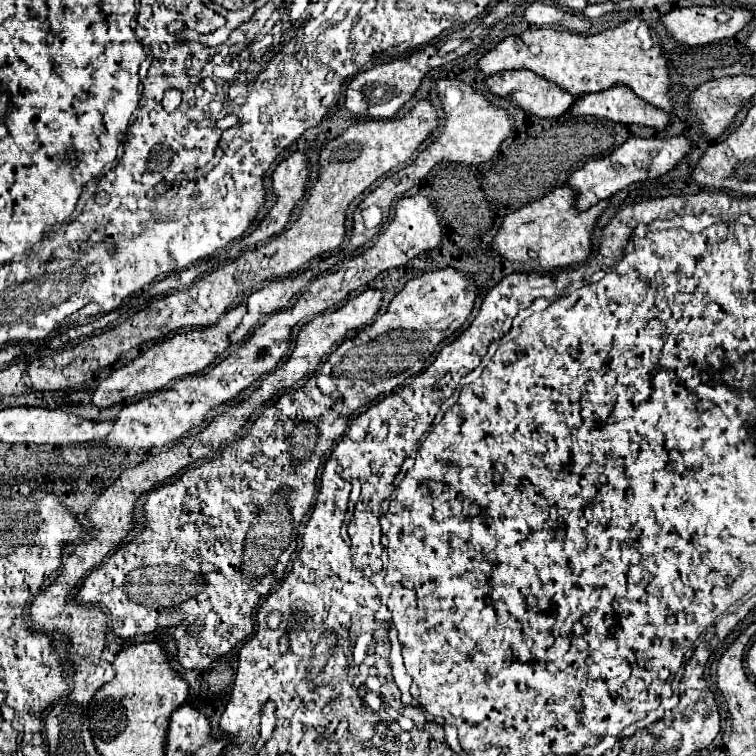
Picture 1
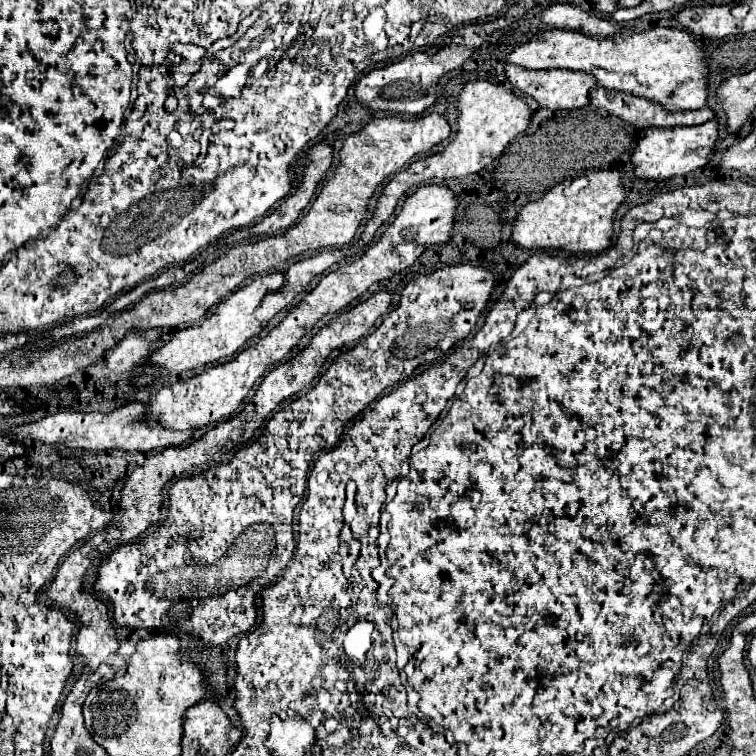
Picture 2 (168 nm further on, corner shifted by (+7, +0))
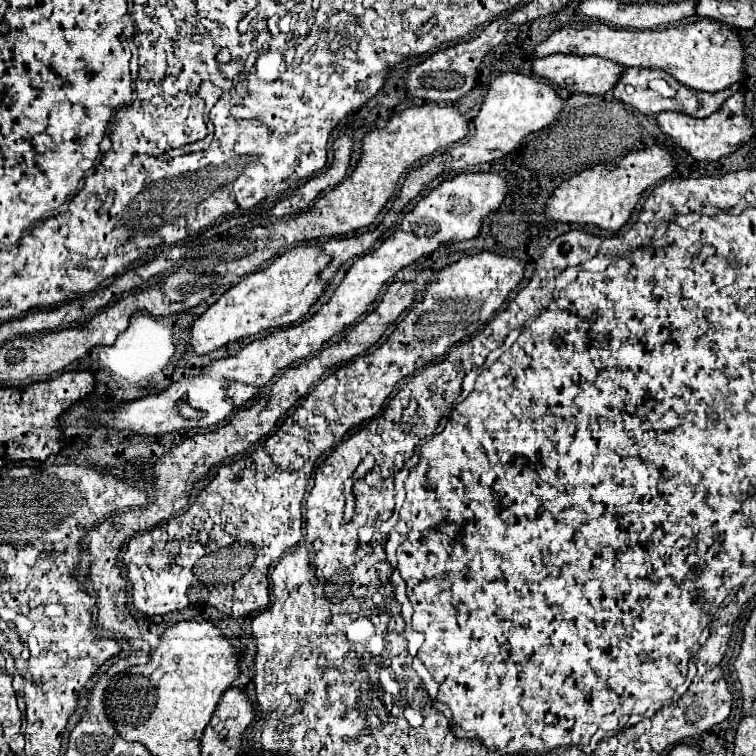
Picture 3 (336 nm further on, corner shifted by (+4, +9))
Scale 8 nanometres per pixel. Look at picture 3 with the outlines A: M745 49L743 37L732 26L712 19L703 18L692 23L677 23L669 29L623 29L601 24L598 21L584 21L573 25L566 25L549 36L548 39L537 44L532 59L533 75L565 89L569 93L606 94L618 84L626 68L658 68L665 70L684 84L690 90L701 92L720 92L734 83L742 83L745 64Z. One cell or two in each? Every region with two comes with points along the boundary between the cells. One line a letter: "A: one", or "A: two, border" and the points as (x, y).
A: two, border (534, 58), (556, 52), (579, 55), (592, 54), (611, 59), (626, 67)

